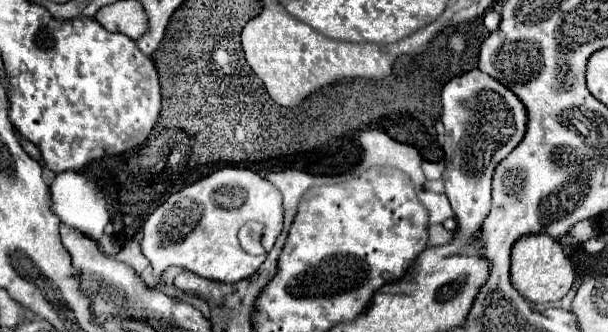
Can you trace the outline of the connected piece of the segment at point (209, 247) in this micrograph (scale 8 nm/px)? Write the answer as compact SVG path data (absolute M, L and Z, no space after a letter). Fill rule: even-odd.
M225 167L219 169L181 191L173 193L163 205L159 205L143 225L143 255L151 261L155 273L163 273L169 265L187 269L199 277L235 283L251 277L273 249L277 235L283 229L283 205L281 191L267 179L261 179L251 169ZM197 207L201 211L197 223ZM247 221L263 225L263 235L257 235L263 245L261 253L249 253L241 247L237 233Z

